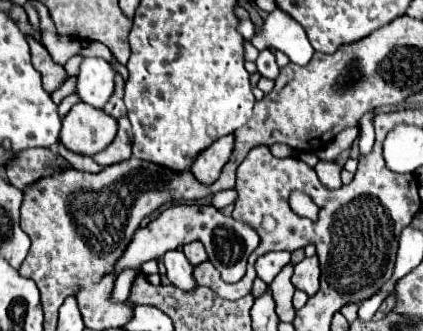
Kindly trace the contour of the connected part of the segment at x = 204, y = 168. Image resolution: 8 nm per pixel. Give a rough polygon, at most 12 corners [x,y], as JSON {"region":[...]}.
{"region":[[233,136],[219,138],[201,152],[193,176],[211,184],[219,178],[233,150]]}

